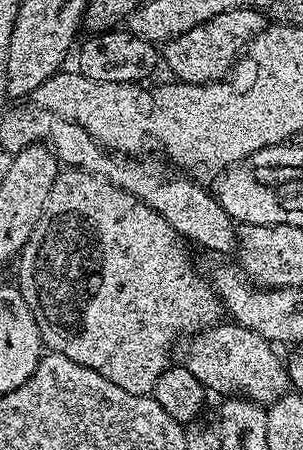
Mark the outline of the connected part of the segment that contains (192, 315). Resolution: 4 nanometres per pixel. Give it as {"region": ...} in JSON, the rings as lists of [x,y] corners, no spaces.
{"region":[[[76,169],[58,170],[55,177],[55,185],[51,185],[51,193],[47,193],[47,205],[43,205],[43,213],[27,241],[27,245],[21,250],[17,267],[17,279],[21,282],[20,298],[27,301],[27,305],[33,310],[35,321],[39,325],[41,342],[52,354],[62,355],[95,373],[99,377],[107,377],[111,385],[119,385],[132,395],[149,395],[153,390],[155,381],[171,365],[169,350],[177,338],[188,337],[206,327],[214,326],[222,318],[223,308],[218,300],[216,291],[208,282],[205,283],[193,272],[185,251],[180,247],[179,236],[171,225],[155,209],[151,209],[139,197],[119,189],[115,184],[109,183],[99,175],[92,175],[86,171]]]}

